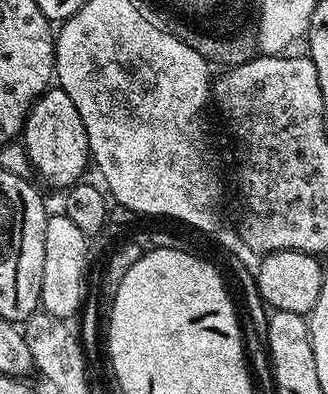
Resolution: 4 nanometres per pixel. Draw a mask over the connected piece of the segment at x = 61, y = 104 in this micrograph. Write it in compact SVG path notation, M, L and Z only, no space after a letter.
M52 86L32 104L27 120L23 124L21 143L25 146L32 169L43 175L47 184L66 190L72 184L84 179L83 171L91 160L89 134L85 134L85 122L81 122L81 114L77 114L77 106L65 90Z

